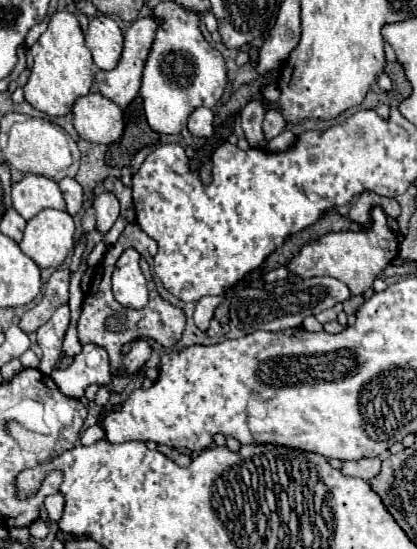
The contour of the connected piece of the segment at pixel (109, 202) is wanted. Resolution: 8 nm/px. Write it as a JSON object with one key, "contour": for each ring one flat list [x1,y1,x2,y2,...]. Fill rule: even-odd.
{"contour":[[102,192,100,196,94,198,94,210,96,210,96,220,98,220,98,232,106,234,120,214,118,198,112,192]]}

